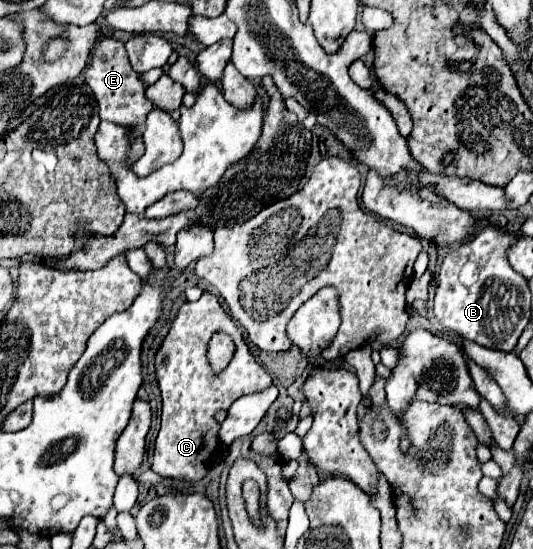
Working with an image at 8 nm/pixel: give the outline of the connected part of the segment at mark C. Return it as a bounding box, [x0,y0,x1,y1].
[152,291,272,481]

